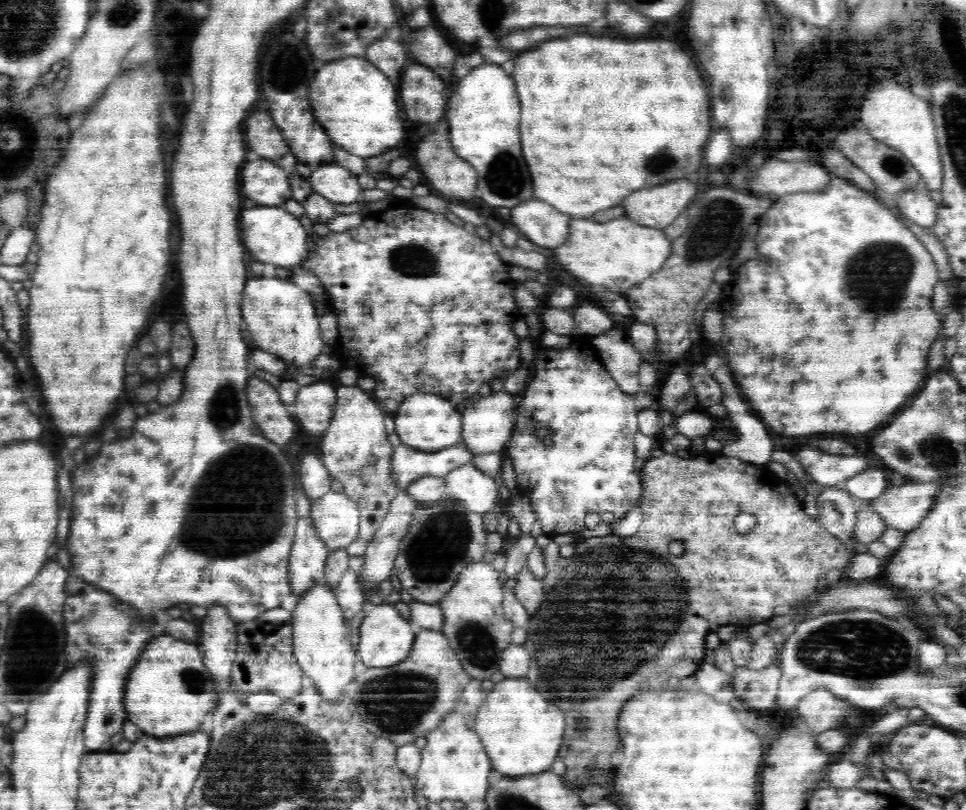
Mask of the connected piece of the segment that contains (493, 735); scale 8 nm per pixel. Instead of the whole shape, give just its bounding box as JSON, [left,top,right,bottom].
[475,677,567,778]

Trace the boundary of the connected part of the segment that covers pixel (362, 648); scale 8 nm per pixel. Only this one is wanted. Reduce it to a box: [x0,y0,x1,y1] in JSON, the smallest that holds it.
[358,602,416,668]

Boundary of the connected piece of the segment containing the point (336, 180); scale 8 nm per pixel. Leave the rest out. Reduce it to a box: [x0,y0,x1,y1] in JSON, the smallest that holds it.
[308,162,363,204]

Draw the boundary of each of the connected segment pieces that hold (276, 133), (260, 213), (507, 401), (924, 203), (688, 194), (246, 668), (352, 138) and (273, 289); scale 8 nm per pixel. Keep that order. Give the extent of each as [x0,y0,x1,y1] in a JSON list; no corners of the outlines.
[[244,112,289,161],[239,206,310,269],[461,389,517,456],[898,186,938,228],[622,179,696,229],[231,606,307,700],[310,58,404,158],[241,276,324,366]]

